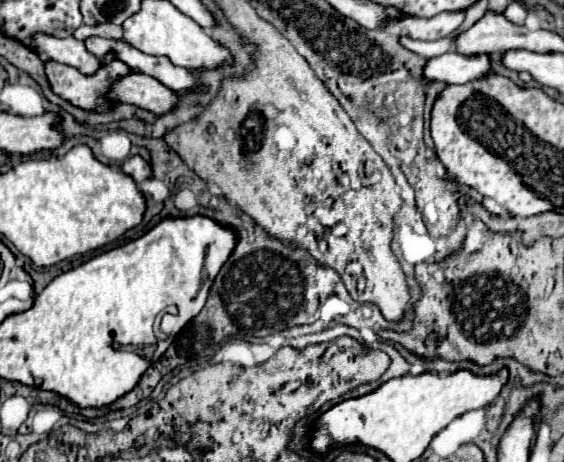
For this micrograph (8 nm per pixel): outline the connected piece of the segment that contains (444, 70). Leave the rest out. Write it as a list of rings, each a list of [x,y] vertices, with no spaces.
[[[444,53],[438,57],[430,57],[422,67],[422,77],[426,81],[442,81],[442,83],[468,83],[478,79],[490,71],[488,55],[458,55]]]

